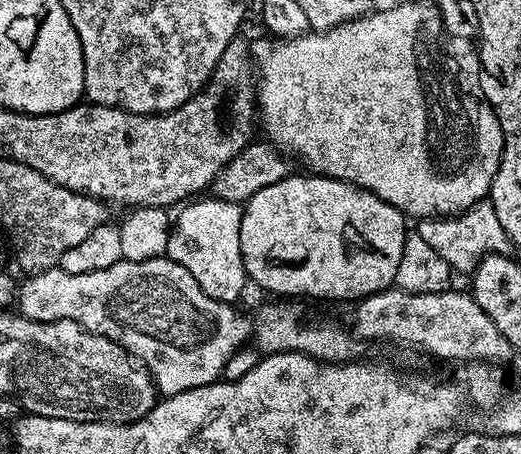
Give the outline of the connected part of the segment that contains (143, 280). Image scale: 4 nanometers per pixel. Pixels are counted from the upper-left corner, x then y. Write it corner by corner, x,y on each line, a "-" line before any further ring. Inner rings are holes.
164,256
142,262
121,259
116,265
84,274
68,274
57,266
29,275
24,281
18,288
19,315
38,322
73,320
87,332
109,336
143,365
161,397
215,384
223,377
230,354
245,347
249,343
248,335
252,332
251,322
239,312
239,307
207,296
202,286
194,282
194,274
190,274
186,266
178,266
178,262

